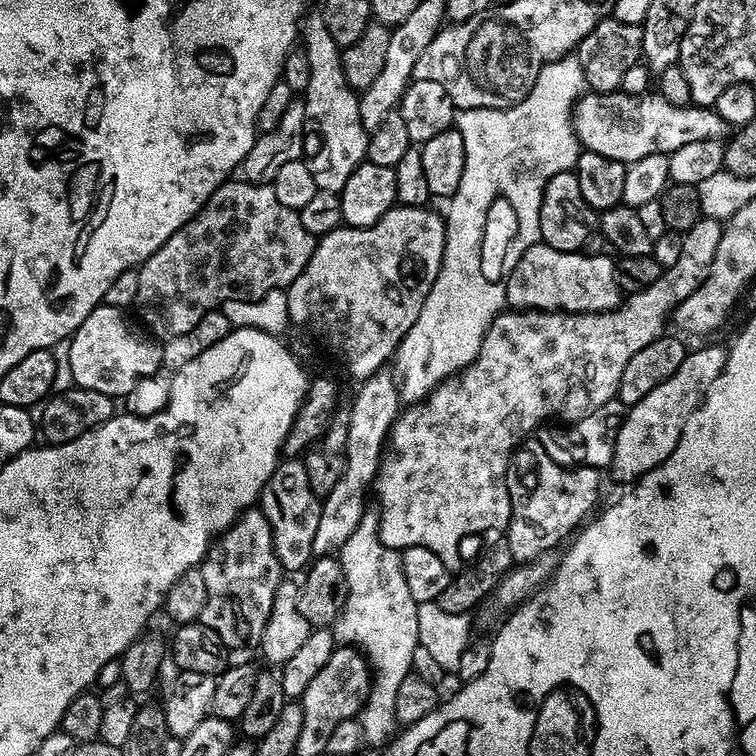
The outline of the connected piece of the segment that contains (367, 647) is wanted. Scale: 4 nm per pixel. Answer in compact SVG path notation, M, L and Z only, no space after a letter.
M365 511L354 534L350 534L350 538L340 548L338 559L346 574L348 601L336 617L334 635L341 645L359 649L374 669L371 692L358 719L365 741L369 745L384 746L397 735L394 702L398 699L398 686L402 686L402 682L413 671L412 659L416 648L420 646L418 604L410 596L401 553L382 542L379 511Z

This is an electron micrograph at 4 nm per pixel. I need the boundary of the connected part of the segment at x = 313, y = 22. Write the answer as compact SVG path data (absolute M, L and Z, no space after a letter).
M309 15L302 24L302 51L306 54L306 58L310 58L310 82L302 94L305 131L302 159L319 191L338 194L346 186L346 178L350 178L356 167L365 163L370 132L362 122L359 95L346 82L346 74L340 61L342 49L336 45L334 38L330 38L330 30L326 26L323 15L311 16Z

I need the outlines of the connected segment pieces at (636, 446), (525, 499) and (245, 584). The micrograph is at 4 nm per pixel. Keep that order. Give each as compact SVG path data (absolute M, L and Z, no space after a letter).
M708 344L705 348L694 349L693 352L691 349L685 355L682 366L678 366L678 370L674 370L674 374L666 378L662 386L654 386L654 390L650 390L650 394L646 394L642 402L631 405L625 411L622 430L618 430L618 442L614 442L611 471L616 471L622 479L629 480L628 482L635 482L662 462L666 462L674 446L678 446L678 438L690 414L704 399L714 378L722 374L727 357L728 348L725 345Z
M548 454L538 457L536 464L536 481L515 497L514 518L506 529L510 554L524 562L559 549L559 544L593 515L592 507L600 500L601 469L556 464Z
M253 506L241 512L240 517L213 540L199 569L202 582L206 582L206 606L200 615L202 623L210 626L229 650L240 648L251 640L252 643L259 641L282 579L270 522L266 522L263 511Z

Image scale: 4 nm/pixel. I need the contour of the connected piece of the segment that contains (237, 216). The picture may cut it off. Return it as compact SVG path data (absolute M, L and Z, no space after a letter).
M243 178L229 179L222 186L218 186L218 190L214 190L214 194L204 204L204 209L193 220L186 222L186 226L182 226L174 234L170 234L170 238L166 238L166 242L162 242L162 246L158 250L154 250L154 254L150 254L150 258L146 258L140 265L137 274L138 292L134 303L134 311L136 310L140 315L141 322L139 321L139 323L159 341L173 340L180 334L186 334L186 330L194 330L194 326L198 326L198 322L202 322L206 313L217 311L228 300L261 300L270 290L287 290L294 282L294 278L298 278L298 274L302 274L306 262L310 262L316 249L316 242L317 237L312 236L310 230L306 230L306 226L302 226L299 211L290 206L282 206L282 202L278 202L278 194L274 194L271 184L249 184Z

